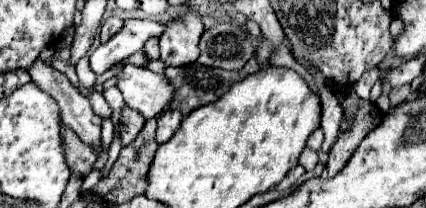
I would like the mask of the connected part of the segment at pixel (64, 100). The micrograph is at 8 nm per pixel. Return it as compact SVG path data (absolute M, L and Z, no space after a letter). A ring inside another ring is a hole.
M40 58L34 60L32 68L28 68L28 74L32 76L32 82L36 82L41 90L48 92L58 102L64 124L72 128L84 144L92 146L98 156L102 146L102 118L94 114L90 100L82 96L62 72L54 70Z

